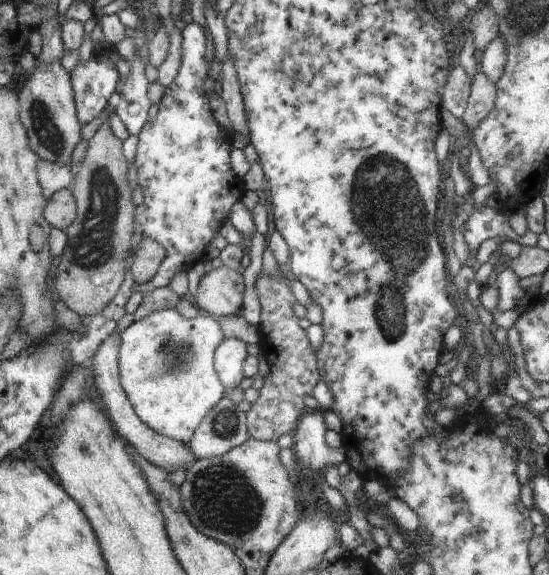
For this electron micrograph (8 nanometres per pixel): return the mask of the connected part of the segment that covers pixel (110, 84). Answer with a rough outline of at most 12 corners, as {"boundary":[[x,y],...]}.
{"boundary":[[95,53],[69,75],[78,120],[88,124],[116,98],[116,66]]}

